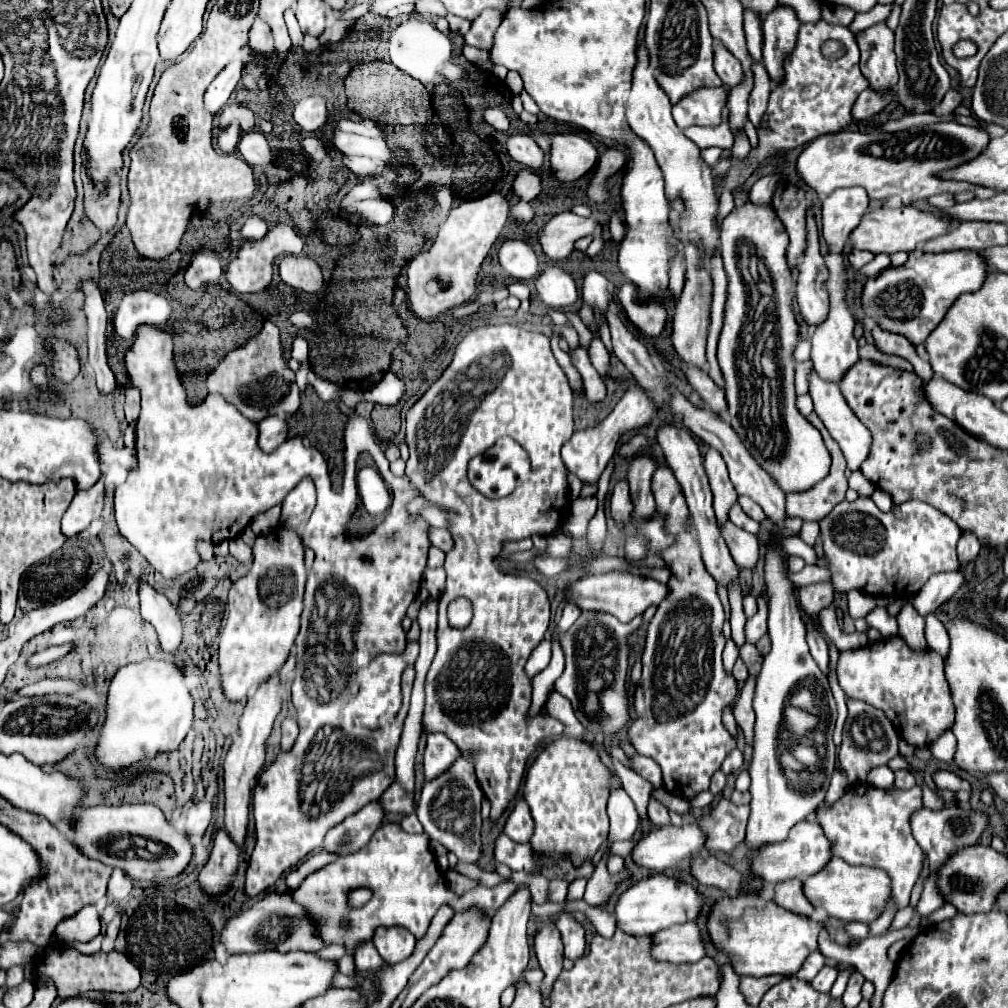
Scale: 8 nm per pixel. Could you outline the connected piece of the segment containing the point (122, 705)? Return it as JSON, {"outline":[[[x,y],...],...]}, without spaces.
{"outline":[[[142,660],[118,670],[108,690],[106,722],[94,748],[98,764],[120,770],[142,760],[154,758],[158,752],[172,752],[184,740],[194,720],[194,700],[184,684],[184,666],[172,660]]]}

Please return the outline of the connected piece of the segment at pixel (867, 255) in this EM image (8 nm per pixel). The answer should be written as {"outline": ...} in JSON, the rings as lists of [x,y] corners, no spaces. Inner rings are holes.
{"outline":[[[854,250],[848,256],[848,262],[850,264],[850,269],[859,270],[868,262],[874,258],[872,252],[866,252],[866,250]]]}

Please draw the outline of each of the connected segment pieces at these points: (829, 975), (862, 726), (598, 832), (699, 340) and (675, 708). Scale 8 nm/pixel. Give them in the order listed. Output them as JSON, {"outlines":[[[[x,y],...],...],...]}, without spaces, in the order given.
{"outlines":[[[[824,966],[824,968],[818,972],[818,976],[816,976],[810,984],[812,984],[816,990],[820,990],[820,992],[830,992],[830,988],[832,988],[836,976],[838,976],[838,968]]],[[[848,700],[848,718],[844,724],[842,746],[838,752],[840,768],[846,772],[848,784],[854,786],[858,782],[866,782],[868,770],[886,764],[894,756],[898,756],[898,732],[894,730],[894,726],[890,726],[890,720],[866,702]]],[[[564,736],[556,738],[532,762],[524,782],[524,800],[528,802],[532,818],[536,822],[534,836],[530,840],[532,848],[536,852],[548,854],[550,858],[556,858],[560,854],[570,854],[574,866],[580,866],[586,858],[594,858],[608,838],[608,814],[606,814],[608,794],[610,794],[610,770],[600,760],[598,750],[592,744],[580,742],[576,738],[564,738]]],[[[684,246],[684,254],[686,254],[686,286],[674,310],[672,344],[684,362],[692,362],[692,366],[706,368],[704,350],[706,350],[706,334],[710,324],[708,314],[710,314],[710,302],[712,302],[712,280],[706,268],[698,268],[702,260],[702,254],[698,254],[698,250],[694,250],[692,246]]],[[[660,466],[654,474],[654,498],[656,506],[662,506],[666,514],[670,514],[670,530],[678,534],[678,546],[670,546],[666,554],[660,554],[672,568],[674,576],[670,578],[670,598],[658,606],[646,636],[646,648],[642,654],[642,680],[634,692],[634,708],[638,712],[636,722],[630,724],[630,744],[638,750],[638,754],[650,756],[662,766],[664,786],[670,794],[678,794],[680,798],[692,798],[698,792],[708,790],[712,774],[720,768],[726,754],[736,748],[736,738],[722,724],[722,712],[736,700],[738,684],[732,674],[724,670],[722,650],[726,638],[722,634],[724,624],[724,608],[720,604],[716,582],[702,566],[698,540],[692,534],[686,534],[686,518],[688,506],[682,494],[682,488],[670,470],[670,466]]]]}

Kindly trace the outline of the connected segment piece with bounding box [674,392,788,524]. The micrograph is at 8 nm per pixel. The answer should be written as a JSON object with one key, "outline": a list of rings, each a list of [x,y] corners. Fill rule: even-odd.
{"outline":[[[674,392],[674,414],[682,414],[684,426],[688,430],[692,430],[694,434],[698,434],[702,440],[706,440],[712,448],[716,448],[722,454],[722,458],[728,466],[728,472],[730,472],[730,480],[732,480],[734,488],[738,490],[738,494],[746,494],[756,504],[760,504],[760,508],[764,510],[764,514],[768,516],[770,522],[782,524],[784,520],[788,520],[788,516],[786,516],[786,494],[778,488],[774,478],[770,478],[770,474],[766,470],[762,470],[762,466],[758,466],[758,462],[754,462],[754,458],[750,458],[750,452],[742,446],[738,434],[734,434],[734,430],[728,422],[712,416],[712,412],[708,412],[708,410],[694,408],[680,392]]]}

